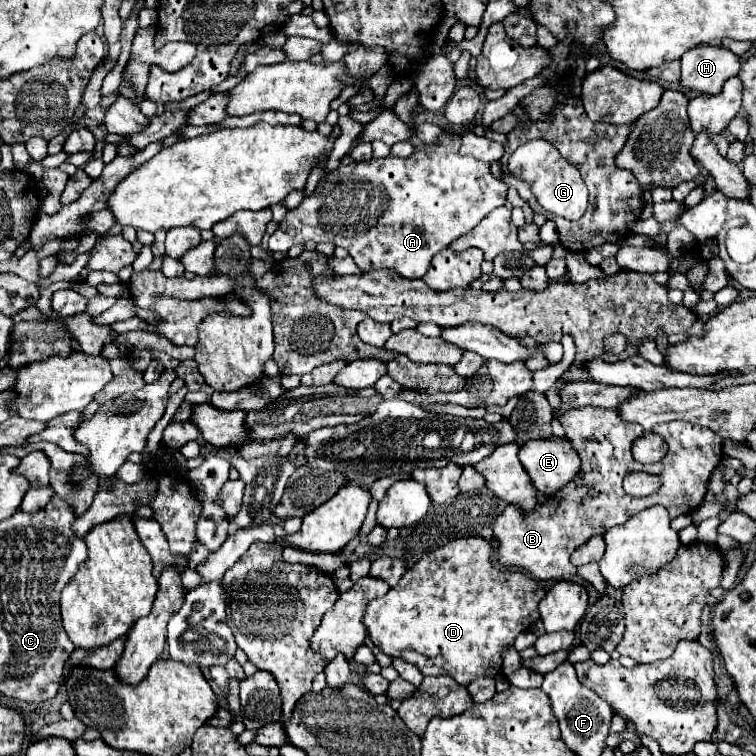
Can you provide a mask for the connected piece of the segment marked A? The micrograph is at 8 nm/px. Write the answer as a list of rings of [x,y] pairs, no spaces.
[[[447,132],[439,144],[425,146],[413,136],[415,154],[409,158],[383,158],[367,162],[355,162],[351,166],[339,166],[339,170],[325,176],[315,192],[295,208],[289,210],[279,228],[269,238],[269,250],[287,252],[293,244],[313,242],[333,242],[345,248],[355,264],[365,270],[395,270],[403,278],[423,278],[431,266],[431,258],[447,248],[453,240],[473,230],[481,218],[485,218],[497,206],[507,202],[507,186],[493,178],[489,166],[459,154],[461,138]]]

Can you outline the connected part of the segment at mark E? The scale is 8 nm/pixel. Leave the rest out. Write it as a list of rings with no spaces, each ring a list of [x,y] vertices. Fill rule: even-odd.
[[[567,436],[537,438],[521,446],[519,460],[527,470],[533,486],[551,496],[557,488],[565,486],[579,472],[579,454]]]

